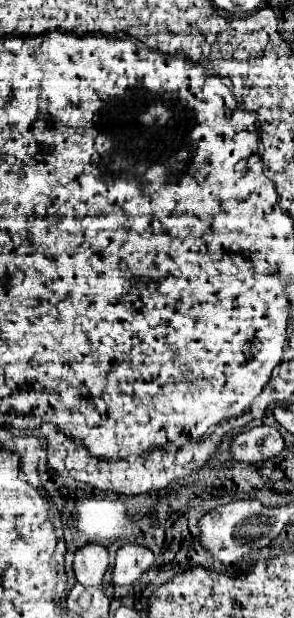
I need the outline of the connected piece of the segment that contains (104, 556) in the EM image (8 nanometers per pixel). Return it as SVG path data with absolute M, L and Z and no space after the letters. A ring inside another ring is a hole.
M88 543L74 555L74 573L84 587L102 585L102 577L108 569L108 551L98 543Z

